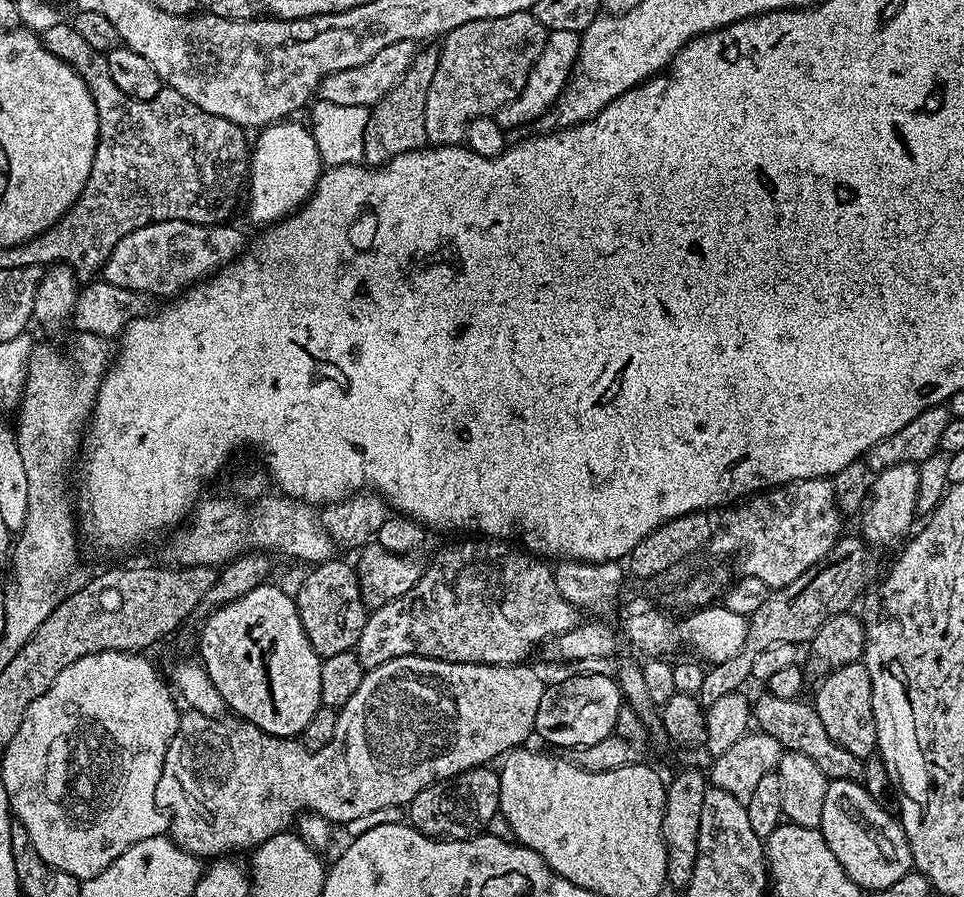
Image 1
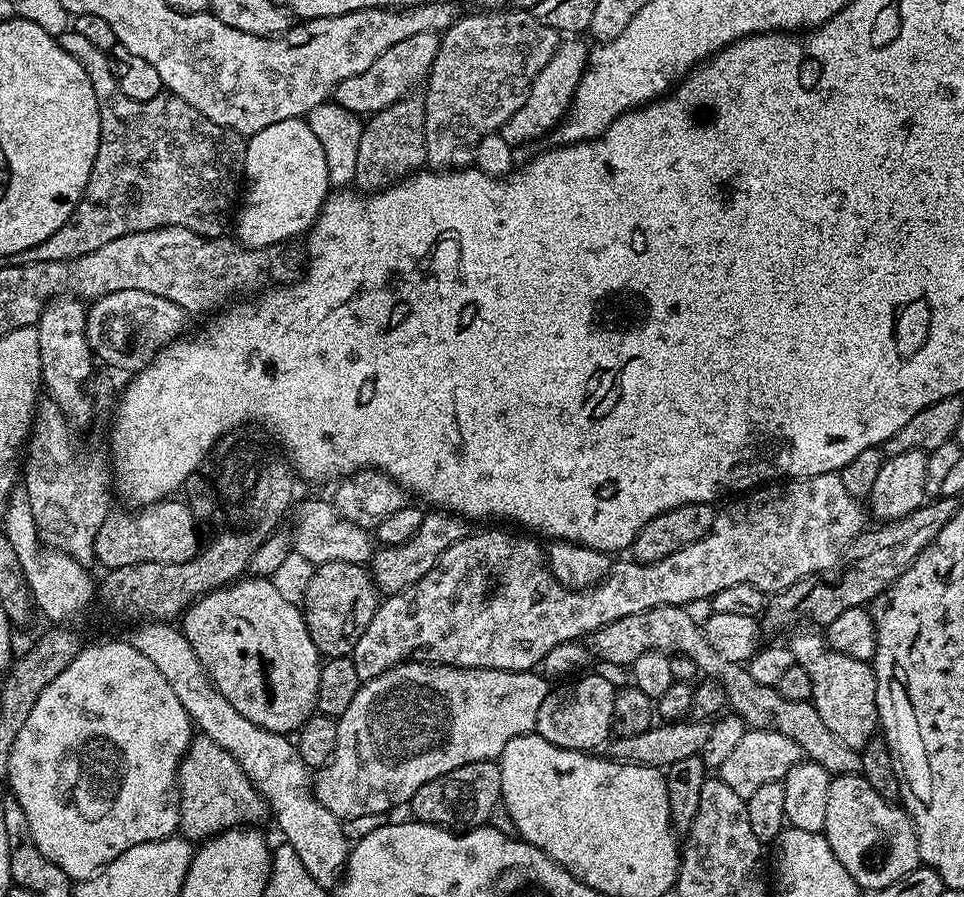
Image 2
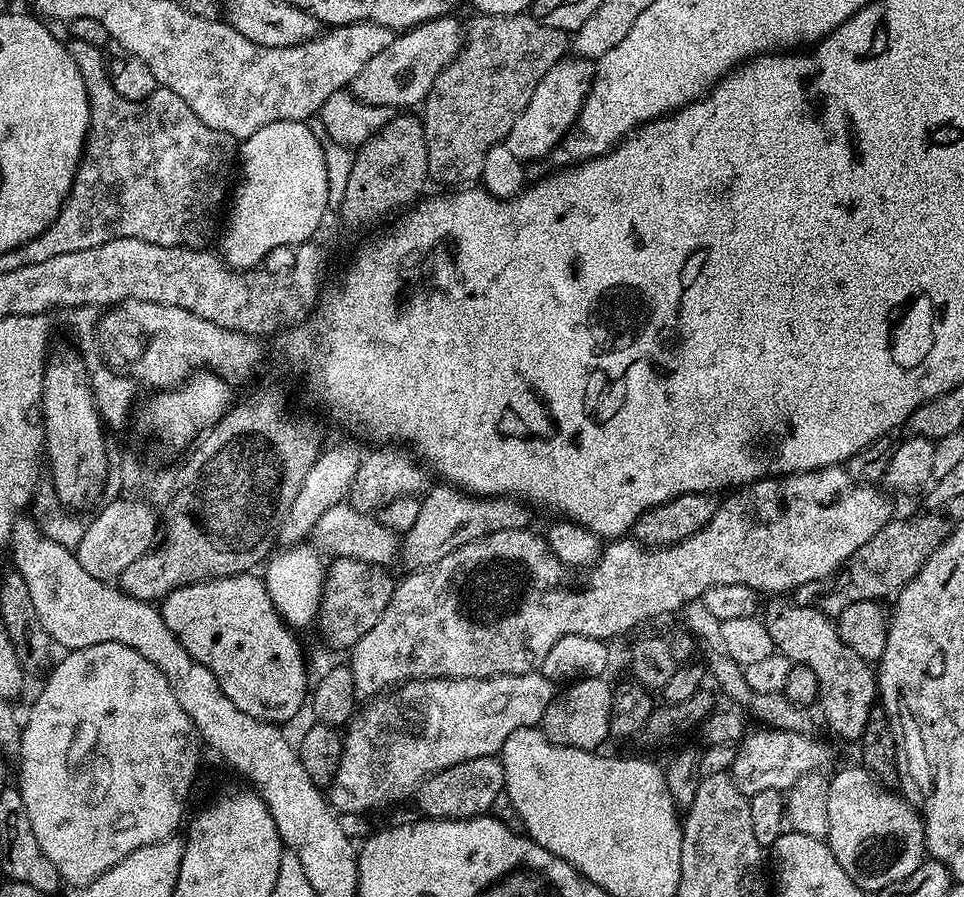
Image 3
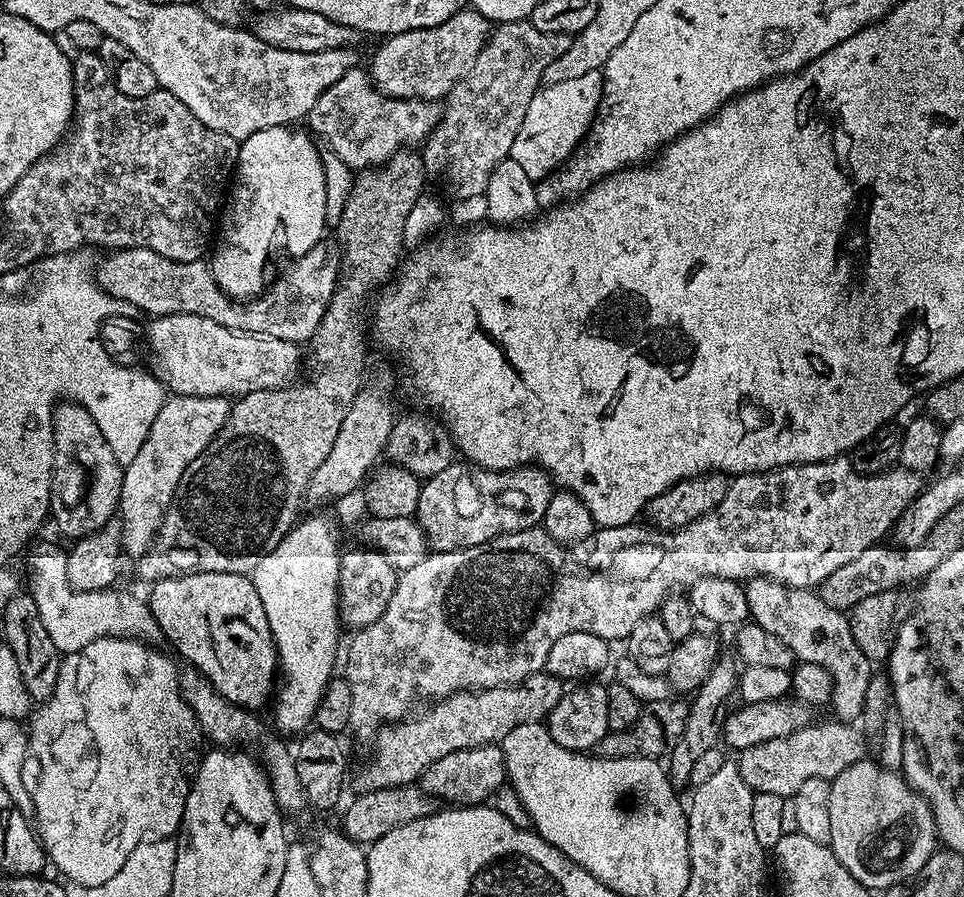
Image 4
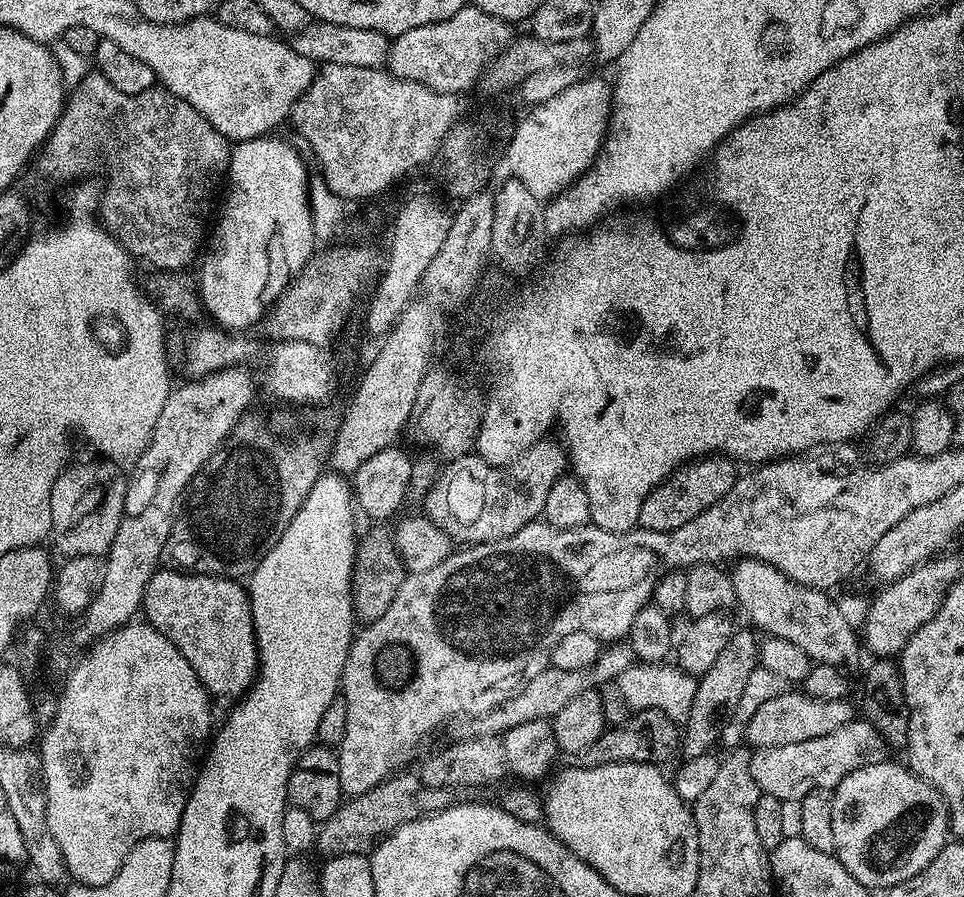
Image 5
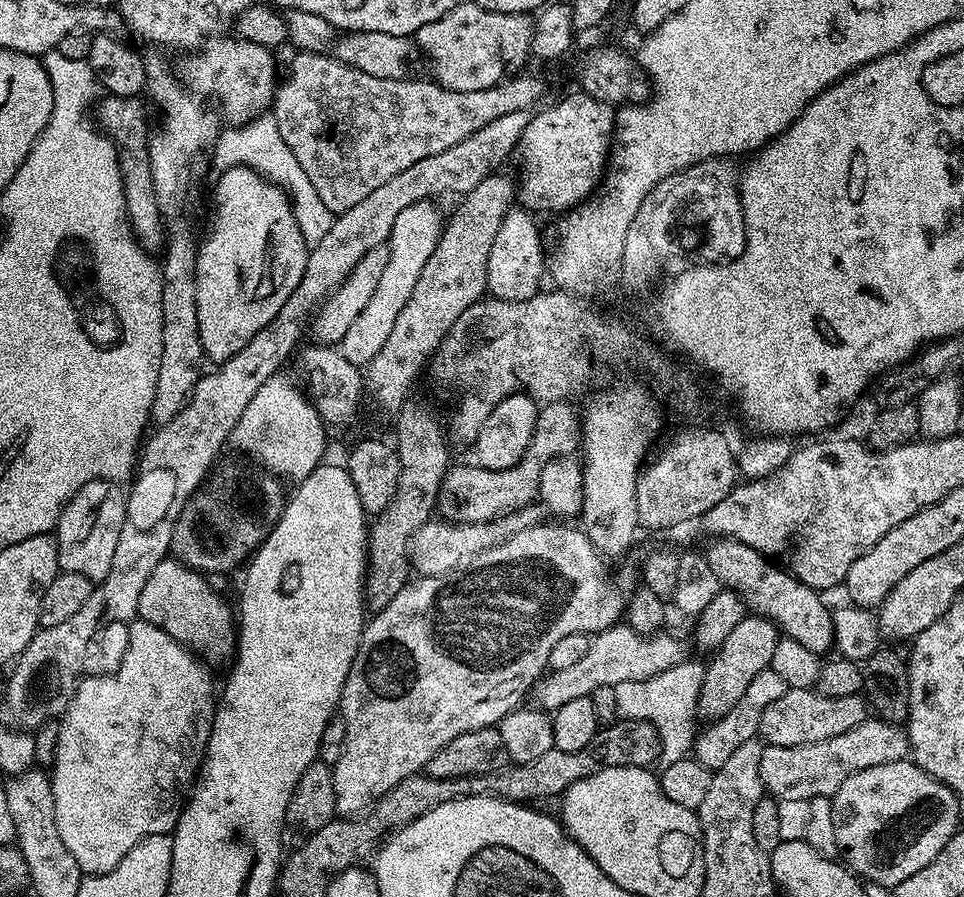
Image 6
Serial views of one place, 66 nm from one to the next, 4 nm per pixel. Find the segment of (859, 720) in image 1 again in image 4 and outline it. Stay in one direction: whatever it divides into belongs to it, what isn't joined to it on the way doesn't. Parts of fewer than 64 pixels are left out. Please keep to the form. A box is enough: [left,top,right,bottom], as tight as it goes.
[743,576,874,722]

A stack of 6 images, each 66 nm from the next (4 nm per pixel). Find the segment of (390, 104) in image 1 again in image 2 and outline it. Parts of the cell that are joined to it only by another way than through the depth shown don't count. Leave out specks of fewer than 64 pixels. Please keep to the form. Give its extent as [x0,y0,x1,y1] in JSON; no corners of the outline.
[354,94,427,194]

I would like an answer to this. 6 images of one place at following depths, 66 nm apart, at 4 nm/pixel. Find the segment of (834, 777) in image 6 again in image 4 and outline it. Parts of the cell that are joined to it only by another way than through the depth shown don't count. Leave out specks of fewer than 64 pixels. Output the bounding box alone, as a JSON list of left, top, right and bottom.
[738,722,865,798]

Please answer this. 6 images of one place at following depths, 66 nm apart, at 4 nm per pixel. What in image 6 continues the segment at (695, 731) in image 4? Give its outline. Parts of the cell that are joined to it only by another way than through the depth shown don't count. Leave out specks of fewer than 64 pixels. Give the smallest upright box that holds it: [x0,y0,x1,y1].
[698,614,782,722]

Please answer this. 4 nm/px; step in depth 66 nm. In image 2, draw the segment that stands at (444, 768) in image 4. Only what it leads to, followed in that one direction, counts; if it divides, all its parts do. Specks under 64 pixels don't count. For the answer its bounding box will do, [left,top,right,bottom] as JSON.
[410,760,502,830]

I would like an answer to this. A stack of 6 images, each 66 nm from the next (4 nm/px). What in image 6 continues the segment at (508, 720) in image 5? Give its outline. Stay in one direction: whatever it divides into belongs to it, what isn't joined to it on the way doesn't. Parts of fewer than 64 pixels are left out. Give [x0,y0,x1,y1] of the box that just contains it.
[530,623,686,710]

